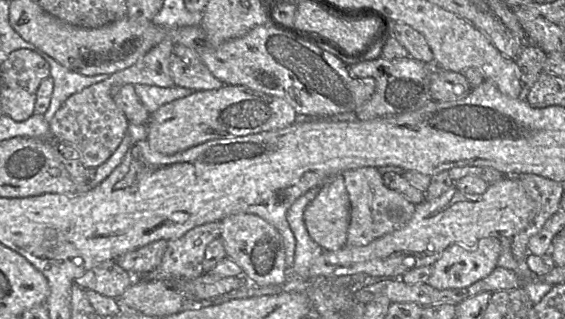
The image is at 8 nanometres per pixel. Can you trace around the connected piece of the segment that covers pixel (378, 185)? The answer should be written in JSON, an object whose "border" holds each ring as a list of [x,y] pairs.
{"border":[[[362,167],[352,169],[345,171],[341,176],[350,200],[350,223],[345,246],[365,246],[386,234],[403,228],[412,218],[415,205],[410,203],[402,194],[385,186],[382,174],[377,168]]]}

